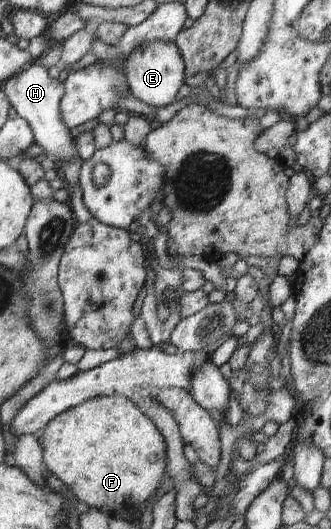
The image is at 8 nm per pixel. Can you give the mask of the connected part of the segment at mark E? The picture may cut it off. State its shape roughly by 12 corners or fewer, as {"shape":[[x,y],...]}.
{"shape":[[174,42],[129,55],[130,94],[153,107],[176,101],[185,63]]}

